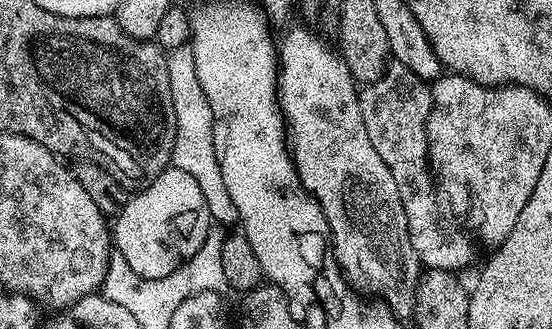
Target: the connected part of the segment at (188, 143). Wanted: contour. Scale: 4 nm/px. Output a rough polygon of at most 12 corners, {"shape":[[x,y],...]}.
{"shape":[[188,46],[169,49],[173,167],[210,219],[239,223],[216,158],[216,121]]}

